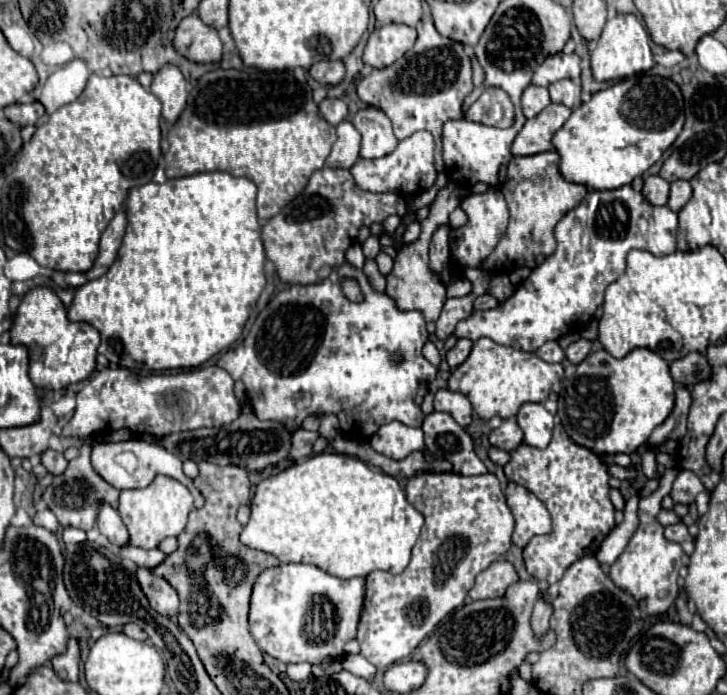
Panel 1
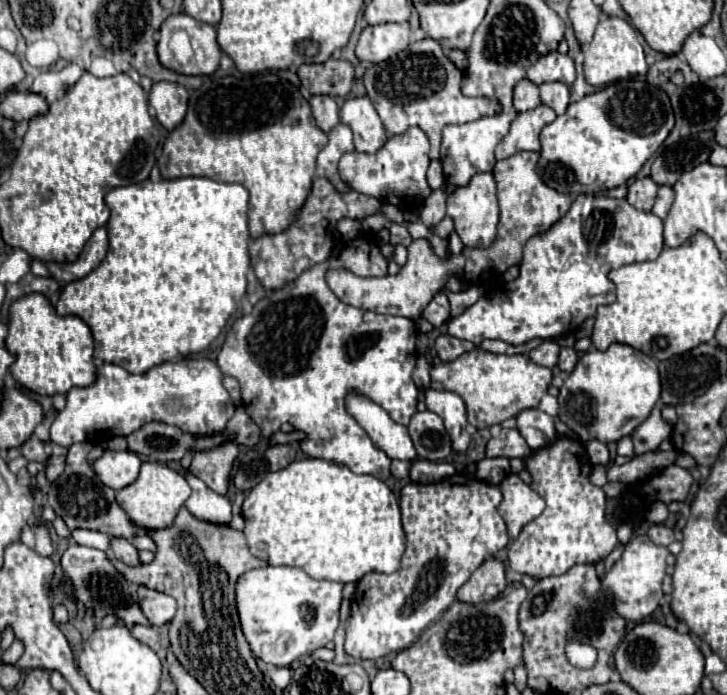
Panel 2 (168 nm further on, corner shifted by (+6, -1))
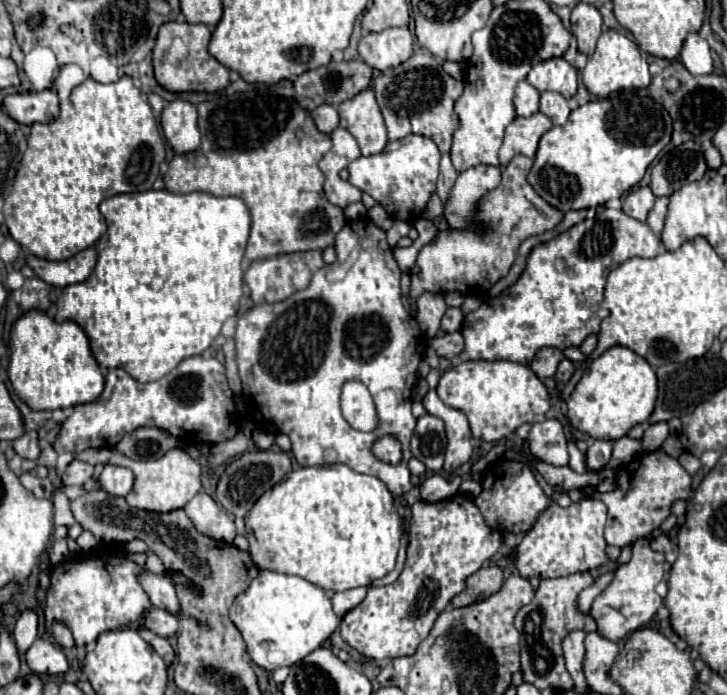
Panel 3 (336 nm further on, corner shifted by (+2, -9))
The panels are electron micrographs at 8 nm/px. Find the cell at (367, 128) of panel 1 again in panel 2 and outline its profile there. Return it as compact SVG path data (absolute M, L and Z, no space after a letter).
M368 96L348 98L340 108L340 122L348 124L350 130L354 132L356 152L374 154L388 140L388 134L380 122L380 116L374 110Z

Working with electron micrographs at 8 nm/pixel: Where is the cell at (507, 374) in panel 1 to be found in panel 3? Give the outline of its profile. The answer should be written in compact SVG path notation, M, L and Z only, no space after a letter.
M504 360L460 362L442 374L436 392L446 406L466 414L472 436L484 442L506 438L524 422L536 422L544 418L550 408L550 394L542 380L528 366Z

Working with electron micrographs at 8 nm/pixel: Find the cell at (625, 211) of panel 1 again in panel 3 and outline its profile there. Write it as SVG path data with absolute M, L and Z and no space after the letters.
M606 208L556 238L536 244L516 284L490 300L484 312L480 306L464 318L464 352L458 358L510 360L530 366L540 348L578 348L586 336L598 334L600 322L608 316L602 306L606 276L634 256L654 258L660 250L660 238L644 222L614 208Z

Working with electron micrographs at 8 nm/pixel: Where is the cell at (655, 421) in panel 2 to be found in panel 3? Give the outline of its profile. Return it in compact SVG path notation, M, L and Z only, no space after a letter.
M658 422L658 424L652 424L646 432L644 432L644 438L642 438L642 446L644 446L644 452L652 452L652 450L658 450L662 446L662 442L666 440L668 436L668 424L666 422Z

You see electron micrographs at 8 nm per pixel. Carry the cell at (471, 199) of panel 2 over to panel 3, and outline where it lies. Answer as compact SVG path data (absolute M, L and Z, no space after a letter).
M472 166L458 174L450 198L446 200L444 218L452 228L466 228L472 222L472 216L478 208L478 200L488 190L500 184L498 166Z

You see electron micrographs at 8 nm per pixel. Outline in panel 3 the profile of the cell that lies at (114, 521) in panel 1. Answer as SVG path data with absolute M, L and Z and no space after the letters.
M144 570L140 574L140 582L142 582L142 588L146 590L148 598L152 600L152 604L156 608L170 610L176 616L180 614L180 602L178 602L178 596L176 596L176 588L170 580L166 580L160 574L152 574L152 572Z

